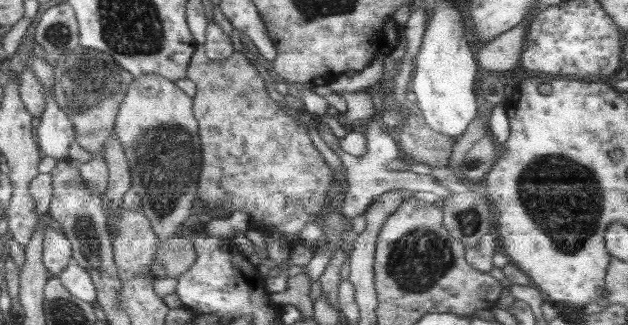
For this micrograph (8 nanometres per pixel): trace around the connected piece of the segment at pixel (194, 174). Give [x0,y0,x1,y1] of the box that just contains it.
[115,74,203,241]

